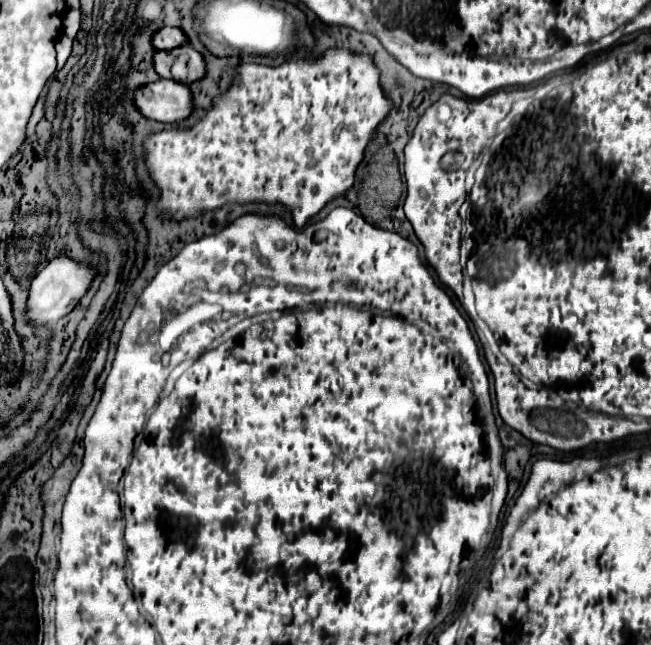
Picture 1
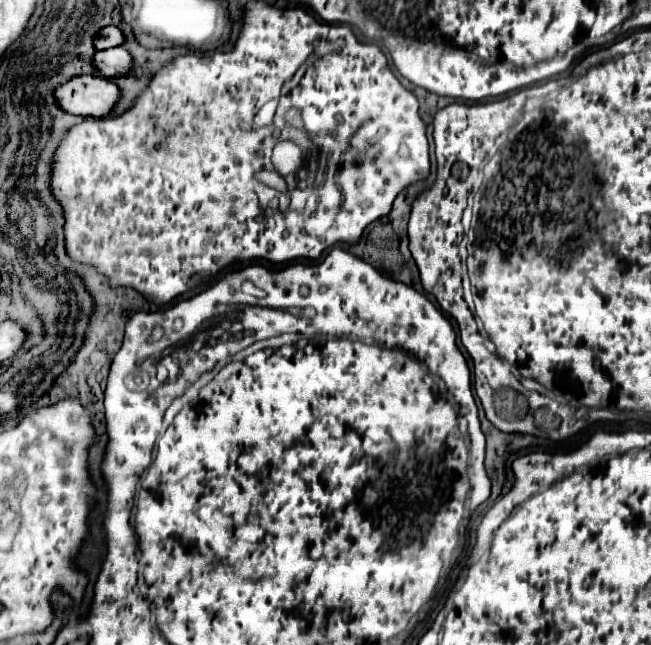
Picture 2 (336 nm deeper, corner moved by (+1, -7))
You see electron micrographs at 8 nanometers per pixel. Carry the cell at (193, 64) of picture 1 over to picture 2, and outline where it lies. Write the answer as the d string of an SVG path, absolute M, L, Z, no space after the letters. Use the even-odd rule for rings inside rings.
M121 46L97 50L93 54L93 66L99 72L99 76L103 76L103 78L115 78L115 76L127 74L131 64L133 64L133 60L131 60L129 52L123 50Z

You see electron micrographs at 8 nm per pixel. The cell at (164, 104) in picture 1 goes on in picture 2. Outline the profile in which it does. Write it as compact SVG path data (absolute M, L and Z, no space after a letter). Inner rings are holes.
M83 74L57 86L53 96L57 106L69 114L101 118L113 110L119 98L119 88L109 78Z

